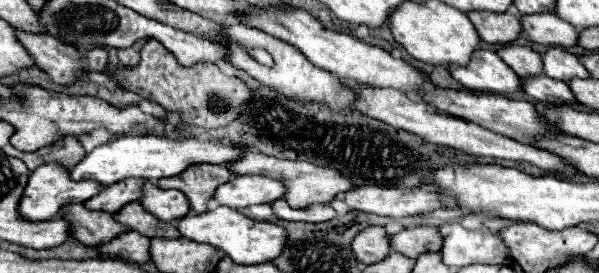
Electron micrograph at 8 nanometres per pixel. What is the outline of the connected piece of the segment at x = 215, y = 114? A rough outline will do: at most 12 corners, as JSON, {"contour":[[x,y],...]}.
{"contour":[[150,38],[134,68],[114,70],[132,92],[220,128],[252,98],[216,64],[182,66]]}

